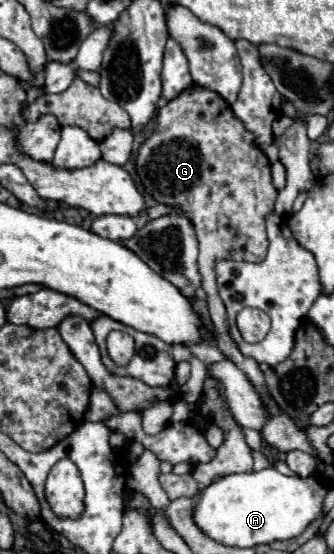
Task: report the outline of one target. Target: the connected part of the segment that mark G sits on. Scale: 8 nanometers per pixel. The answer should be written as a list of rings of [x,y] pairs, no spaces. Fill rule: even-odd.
[[[194,84],[158,110],[152,136],[138,148],[136,172],[146,194],[186,216],[196,230],[200,250],[198,270],[202,276],[202,288],[206,290],[216,344],[264,396],[270,418],[260,430],[262,438],[282,452],[304,450],[314,454],[306,434],[300,432],[296,424],[292,424],[292,420],[278,408],[278,404],[268,398],[264,372],[258,368],[258,362],[244,356],[238,344],[232,340],[228,314],[216,286],[214,268],[218,260],[262,262],[268,250],[264,220],[274,210],[278,190],[272,184],[270,162],[264,150],[256,144],[254,134],[246,130],[246,126],[232,112],[230,104],[218,92]]]

